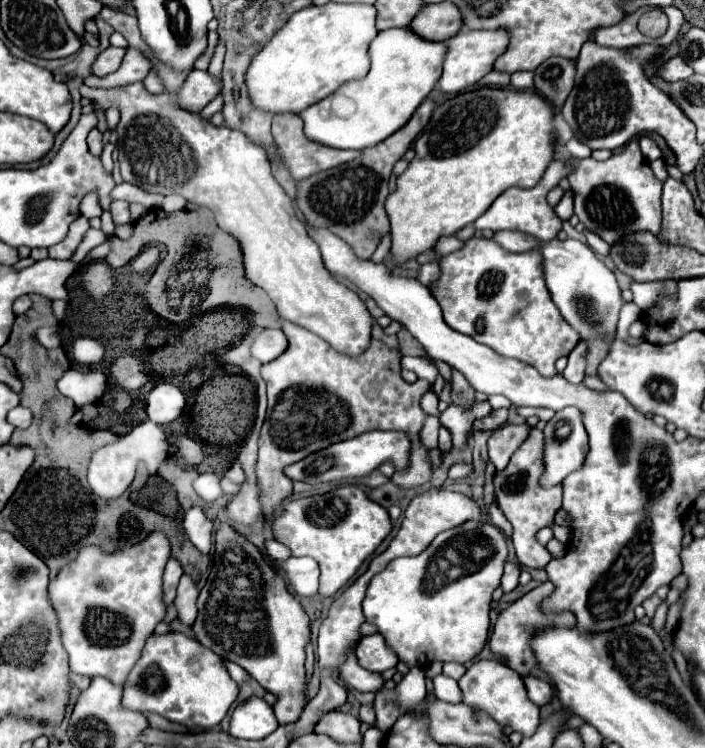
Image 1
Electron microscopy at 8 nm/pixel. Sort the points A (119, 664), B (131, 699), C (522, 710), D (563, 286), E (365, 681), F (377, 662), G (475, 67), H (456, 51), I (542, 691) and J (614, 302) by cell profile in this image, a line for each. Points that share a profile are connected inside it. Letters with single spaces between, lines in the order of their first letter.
A
B
C
D J
E
F
G H
I

